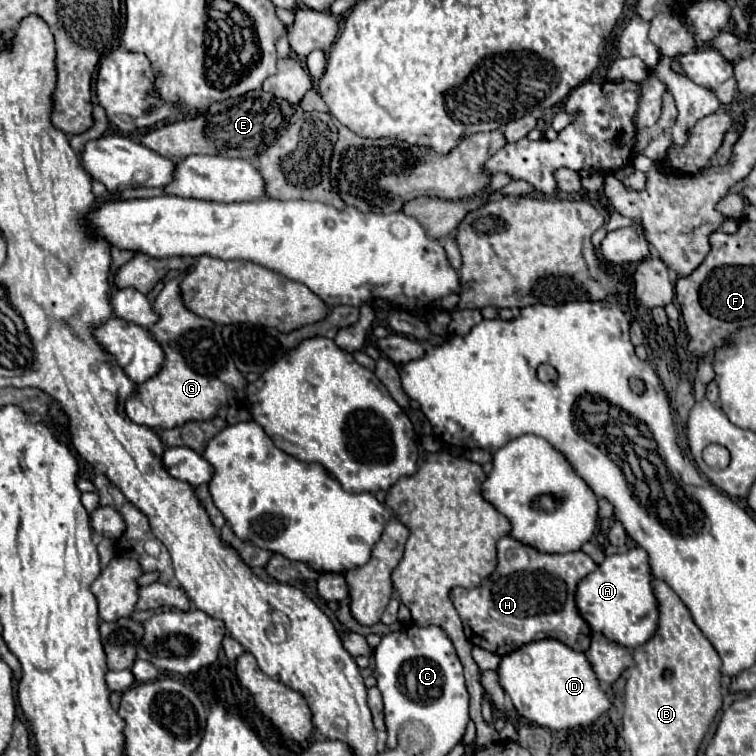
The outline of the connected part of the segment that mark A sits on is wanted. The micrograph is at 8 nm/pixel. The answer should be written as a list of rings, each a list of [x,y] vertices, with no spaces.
[[[634,547],[628,553],[608,555],[594,573],[578,583],[576,605],[592,631],[600,631],[628,649],[644,645],[658,629],[658,601],[652,589],[648,553],[642,547]]]

